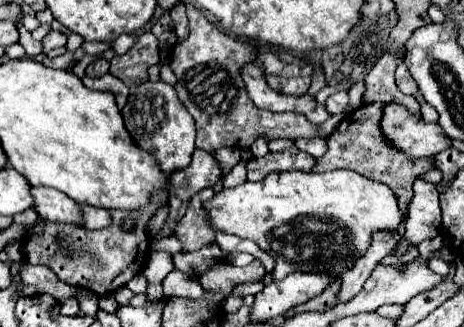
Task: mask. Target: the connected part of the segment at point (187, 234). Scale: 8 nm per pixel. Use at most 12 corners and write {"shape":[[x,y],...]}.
{"shape":[[212,189],[192,197],[174,235],[184,251],[214,241],[204,203]]}

